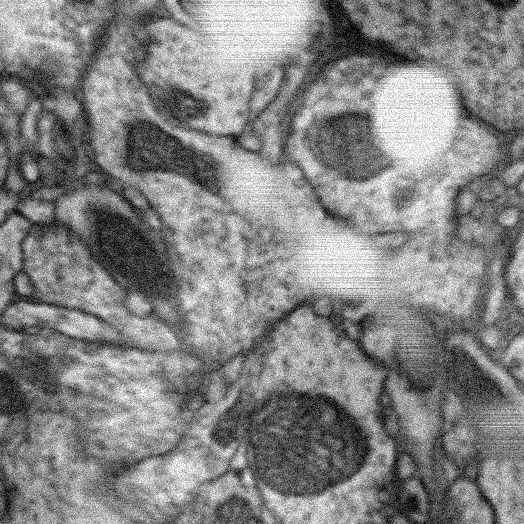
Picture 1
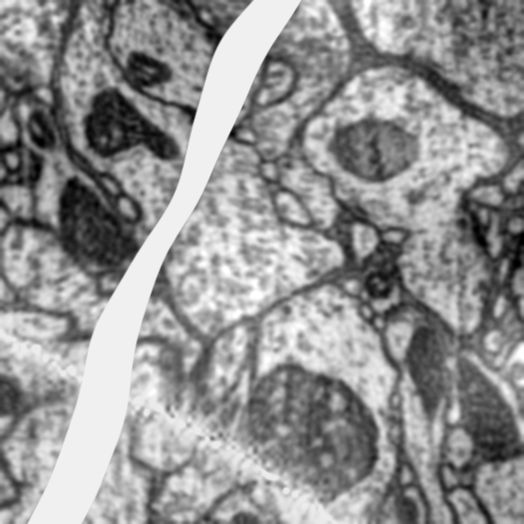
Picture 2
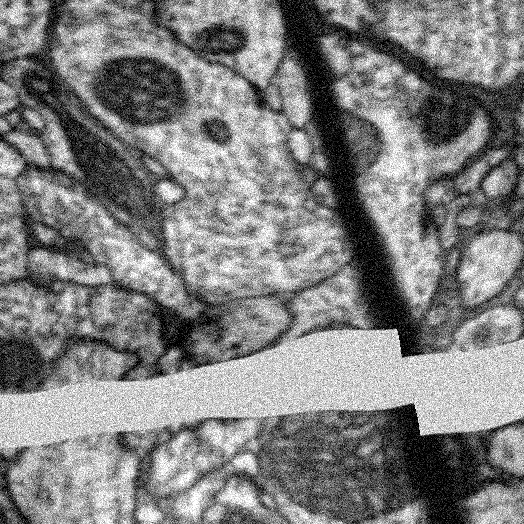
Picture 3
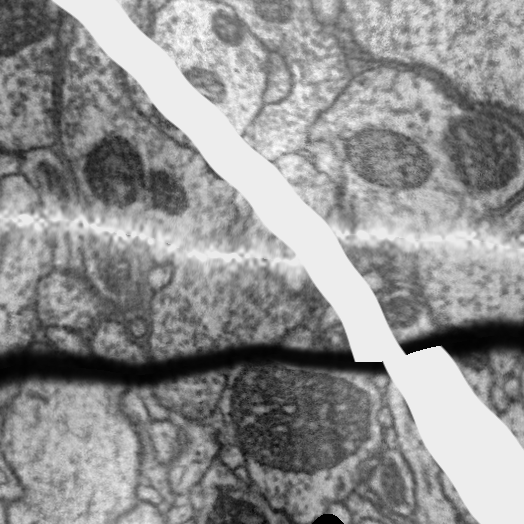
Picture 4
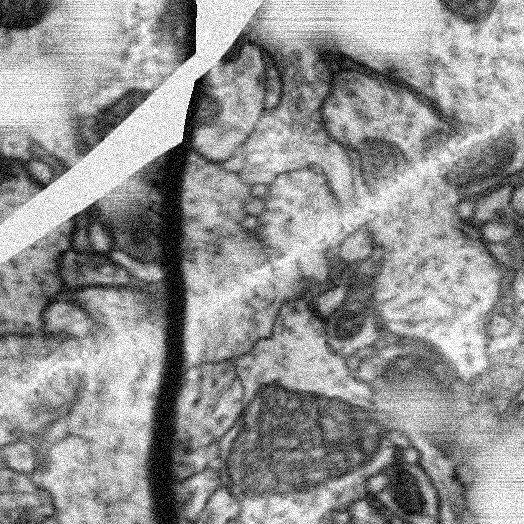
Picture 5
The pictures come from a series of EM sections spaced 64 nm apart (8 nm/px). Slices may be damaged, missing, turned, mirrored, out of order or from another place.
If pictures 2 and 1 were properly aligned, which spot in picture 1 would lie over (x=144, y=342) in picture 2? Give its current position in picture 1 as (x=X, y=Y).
(x=138, y=351)

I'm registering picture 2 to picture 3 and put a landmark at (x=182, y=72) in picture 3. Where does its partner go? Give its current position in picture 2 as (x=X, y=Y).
(x=129, y=99)

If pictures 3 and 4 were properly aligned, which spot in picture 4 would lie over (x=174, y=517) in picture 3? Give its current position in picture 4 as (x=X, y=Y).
(x=166, y=499)

